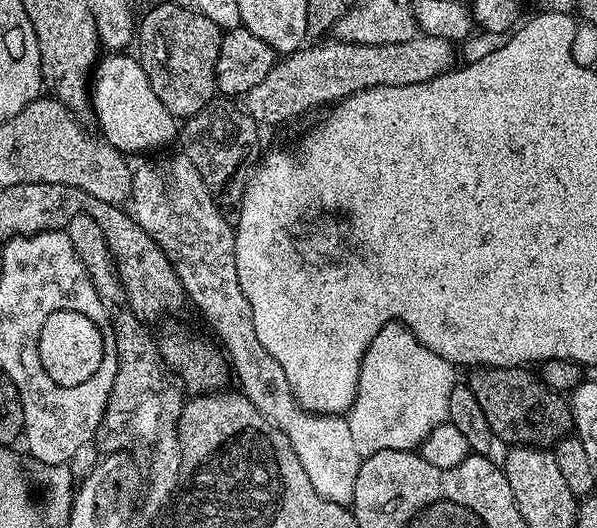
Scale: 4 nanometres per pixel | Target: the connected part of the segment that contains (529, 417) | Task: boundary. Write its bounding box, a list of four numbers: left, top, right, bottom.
[469,367,575,450]

